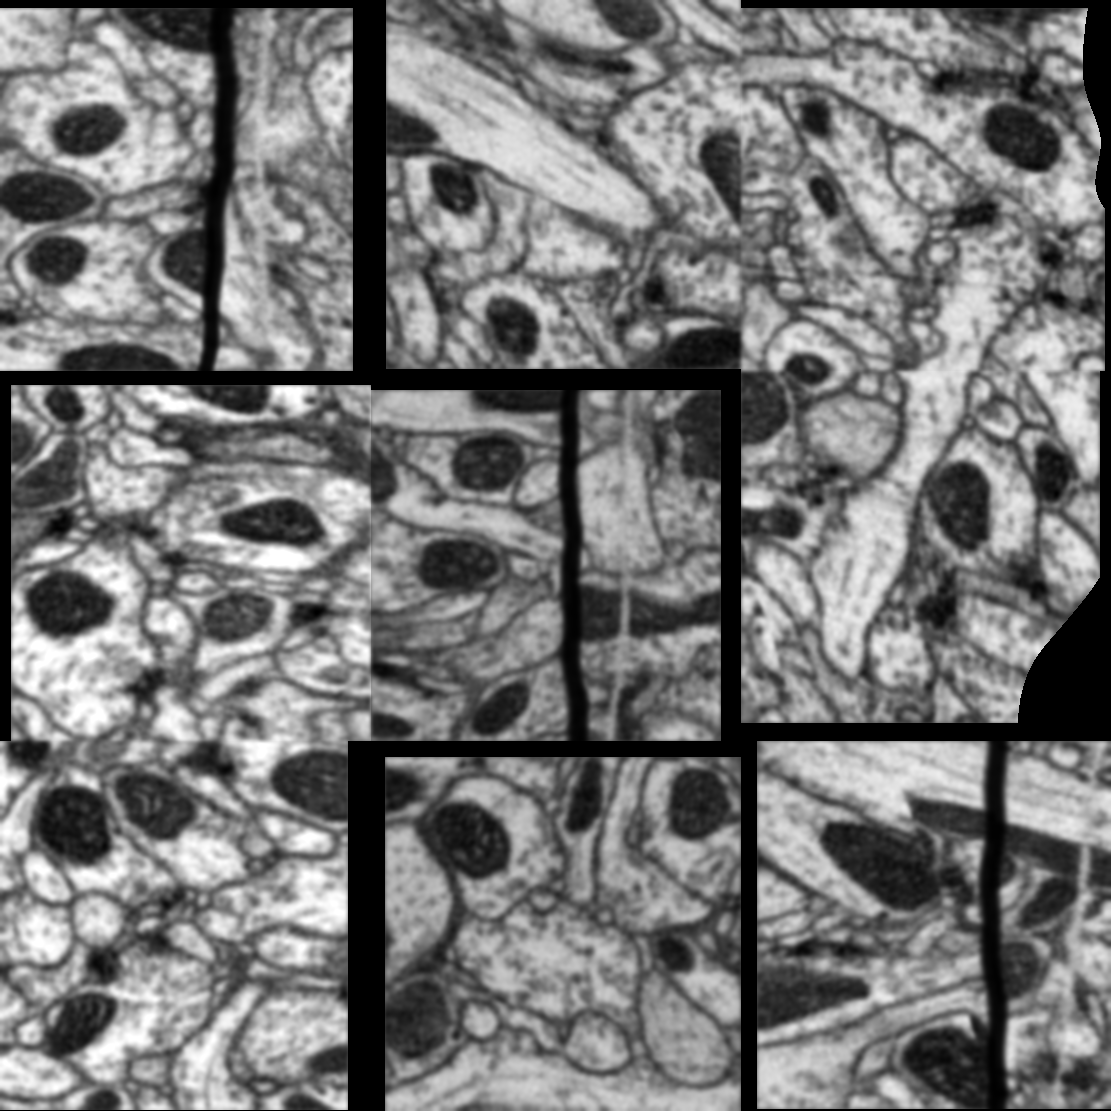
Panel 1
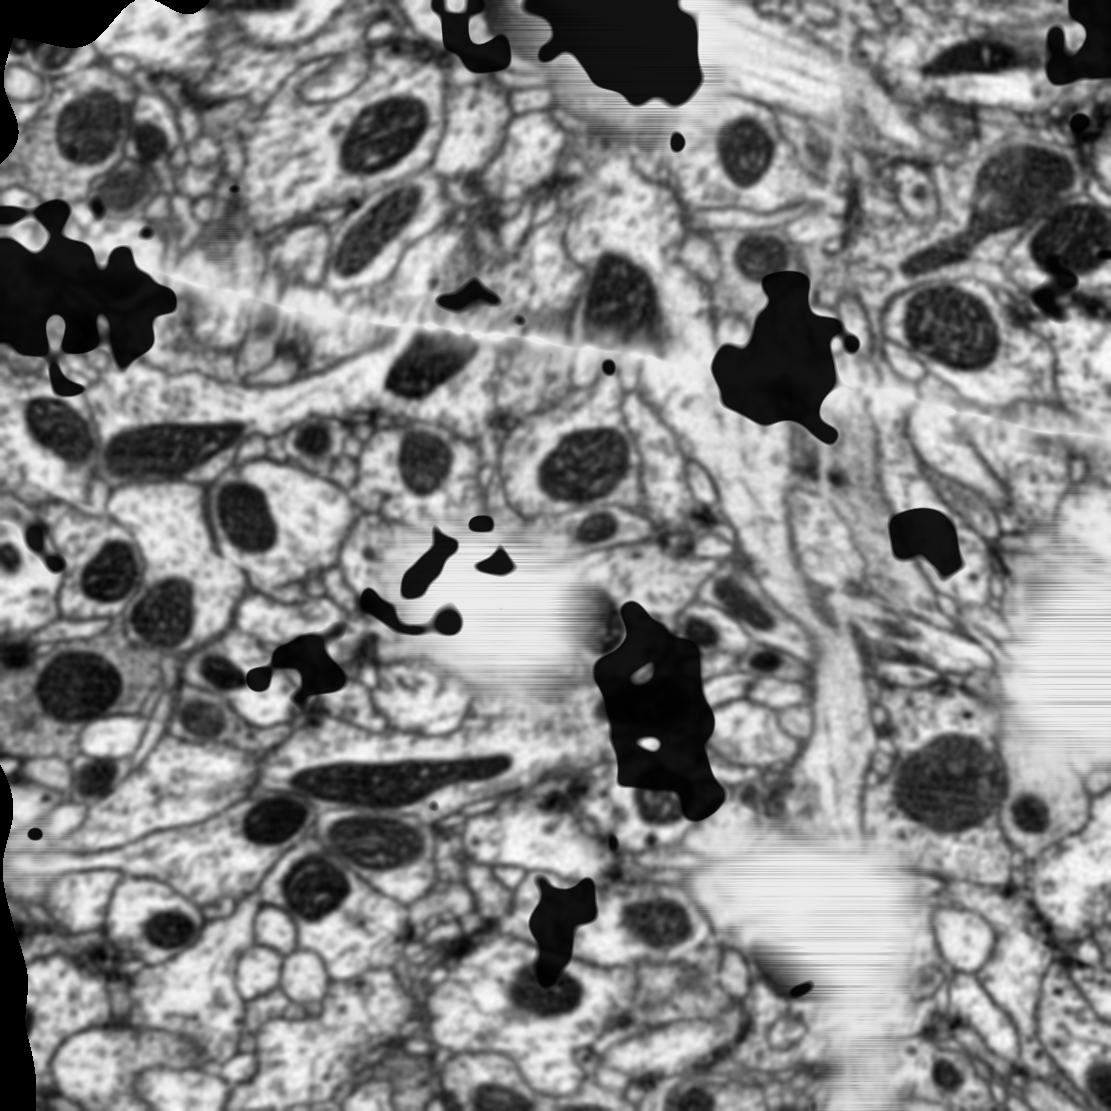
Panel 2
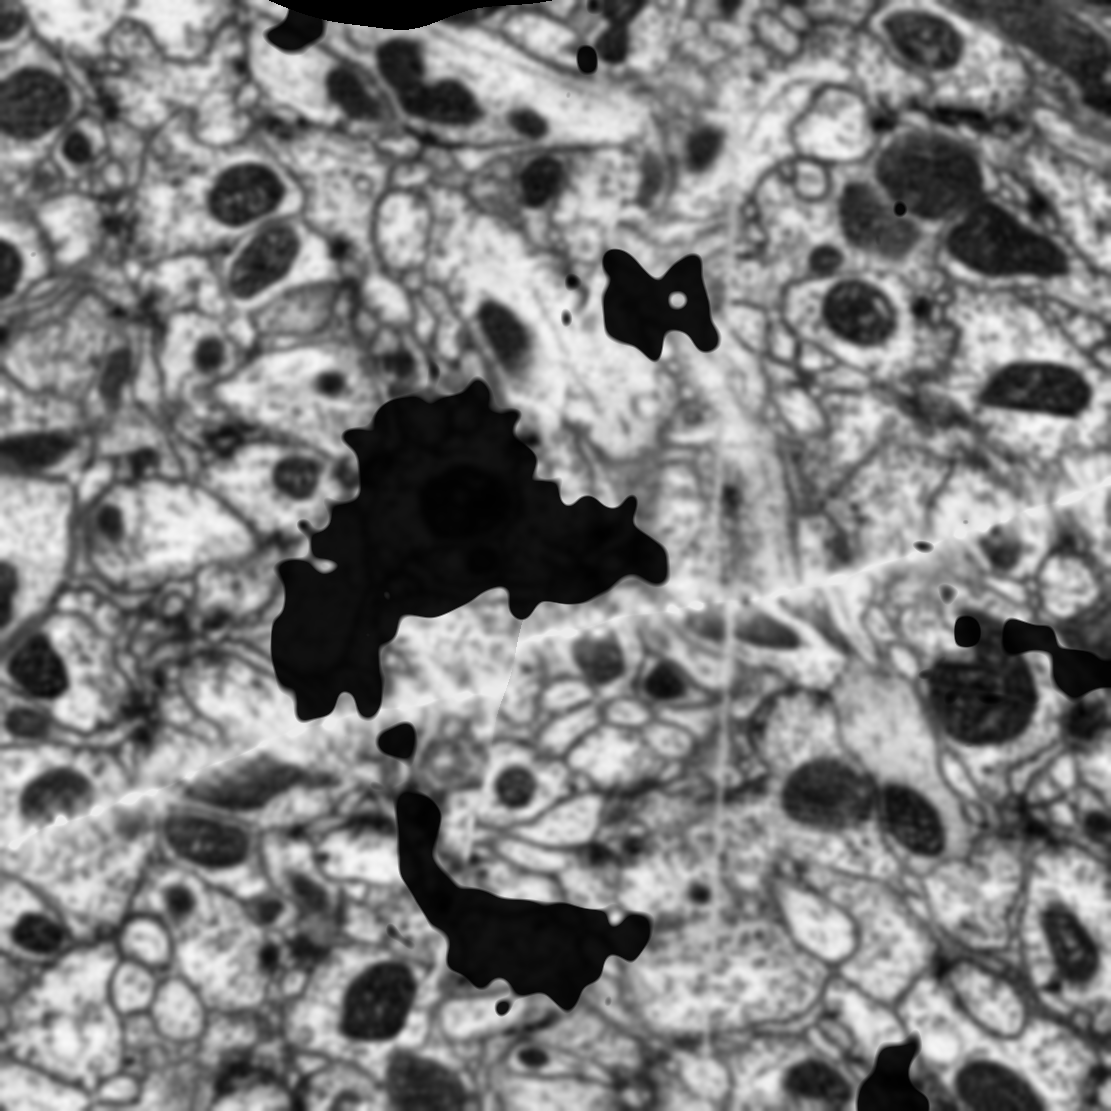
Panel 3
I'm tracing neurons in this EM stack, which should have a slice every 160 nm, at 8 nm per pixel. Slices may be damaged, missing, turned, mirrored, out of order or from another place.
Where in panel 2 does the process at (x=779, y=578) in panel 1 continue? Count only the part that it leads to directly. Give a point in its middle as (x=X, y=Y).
(x=970, y=943)

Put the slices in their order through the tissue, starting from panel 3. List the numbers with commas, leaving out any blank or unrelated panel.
3, 2, 1

